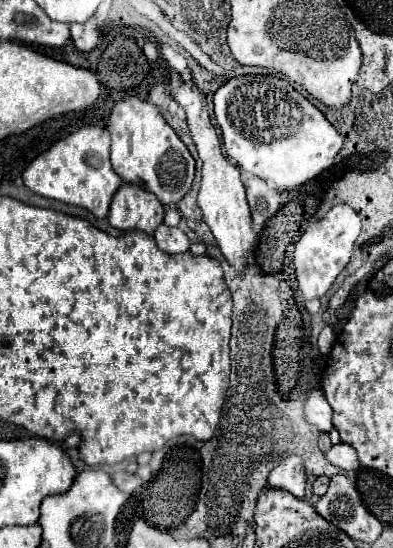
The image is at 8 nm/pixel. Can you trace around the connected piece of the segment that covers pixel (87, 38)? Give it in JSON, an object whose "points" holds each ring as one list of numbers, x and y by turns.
{"points":[[88,19,84,25,70,25,72,41,78,51,92,51,98,43,98,27,94,19]]}

